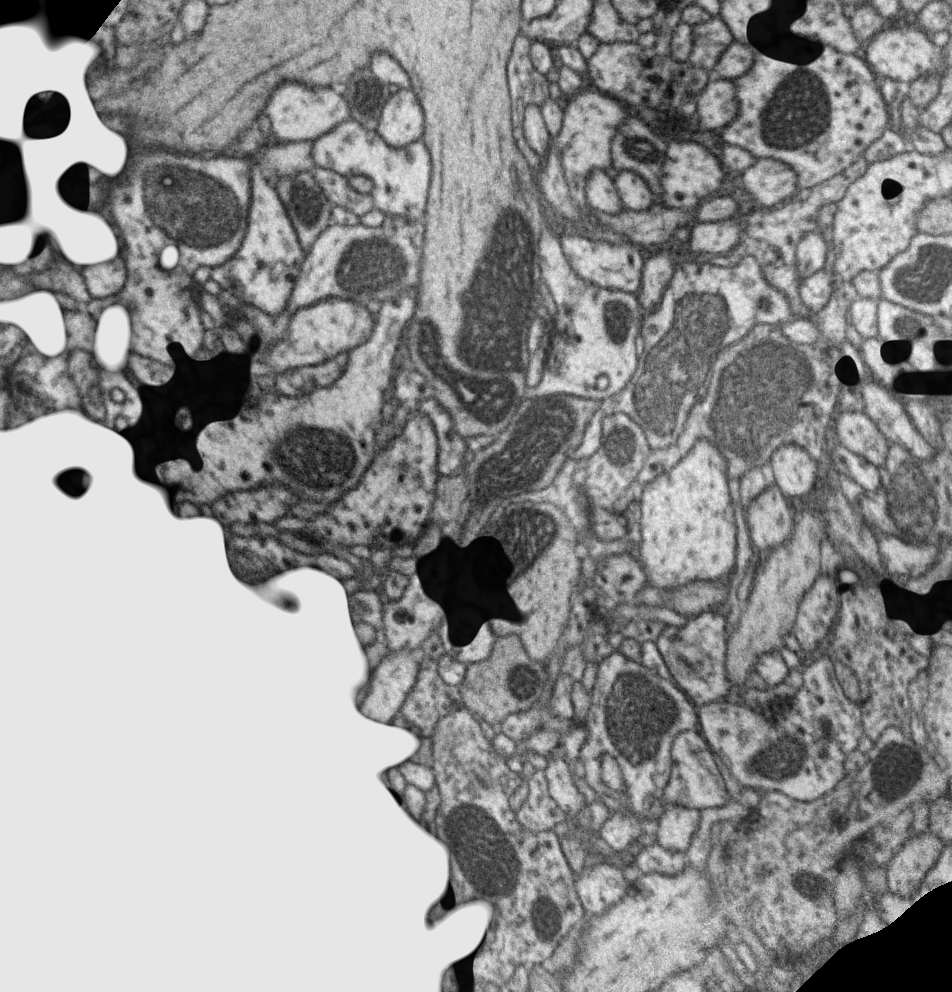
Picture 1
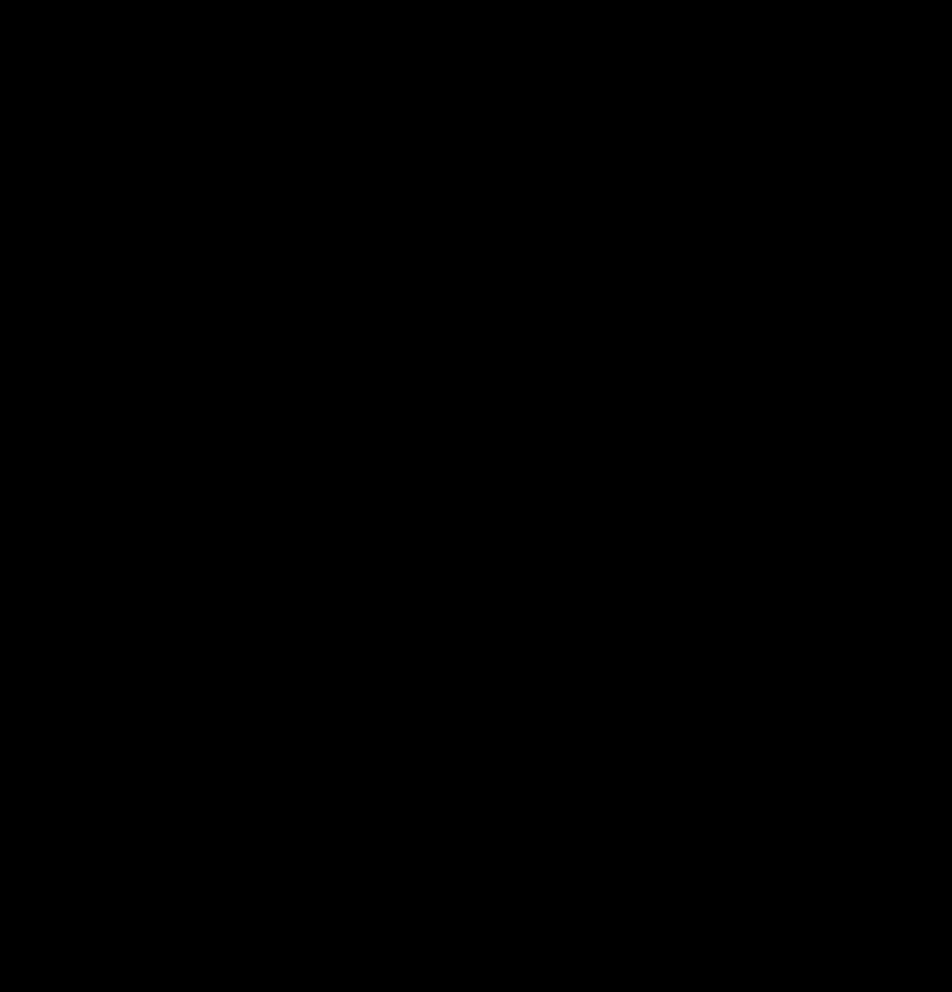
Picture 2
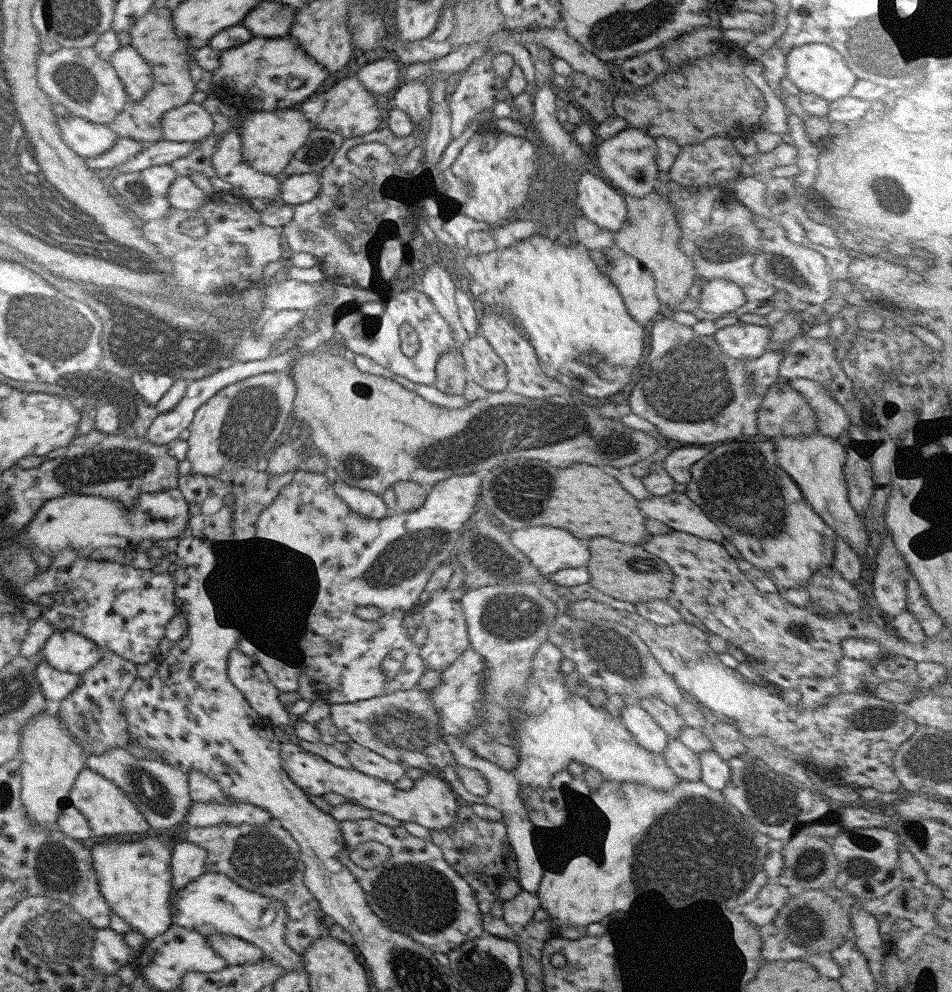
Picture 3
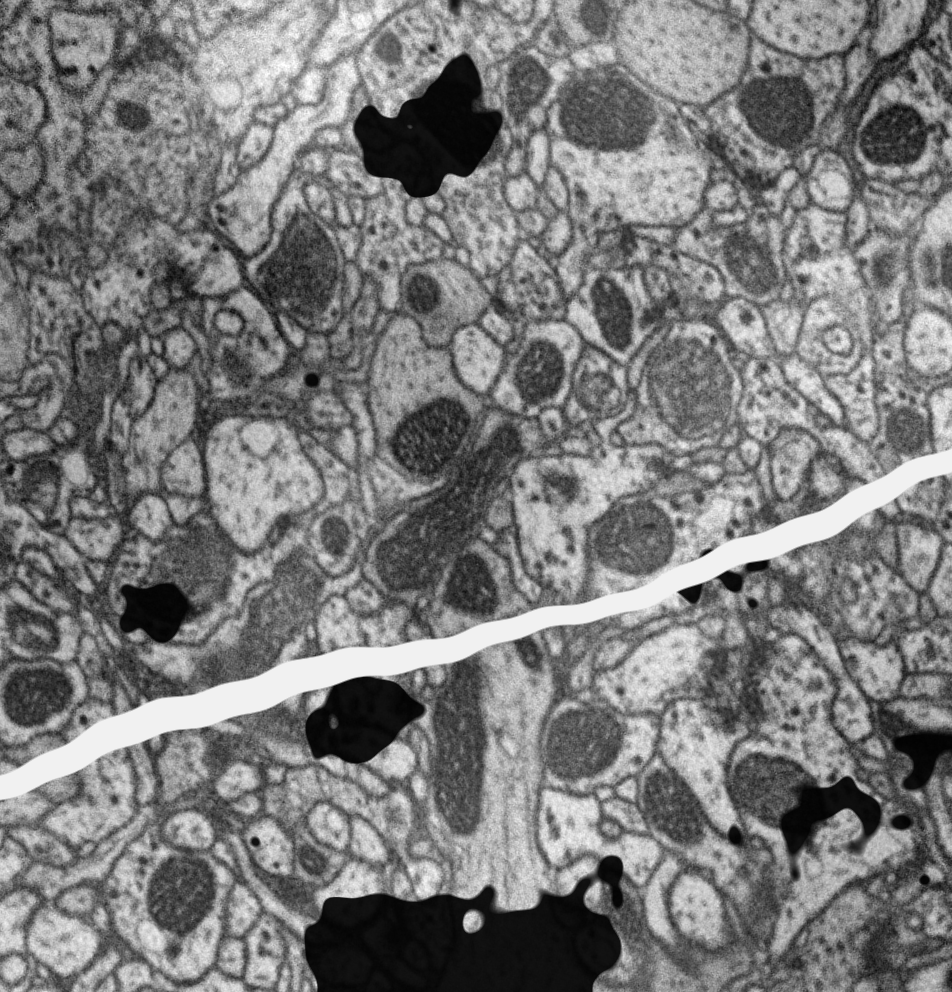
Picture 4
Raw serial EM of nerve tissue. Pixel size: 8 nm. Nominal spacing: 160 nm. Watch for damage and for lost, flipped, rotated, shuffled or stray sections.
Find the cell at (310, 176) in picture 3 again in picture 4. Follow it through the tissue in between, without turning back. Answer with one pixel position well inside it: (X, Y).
(329, 825)

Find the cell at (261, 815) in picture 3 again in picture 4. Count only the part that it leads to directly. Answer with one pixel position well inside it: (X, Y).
(804, 379)

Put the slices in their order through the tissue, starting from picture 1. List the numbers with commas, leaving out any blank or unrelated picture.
1, 4, 3

